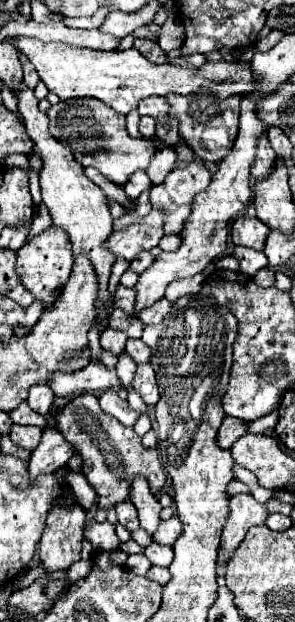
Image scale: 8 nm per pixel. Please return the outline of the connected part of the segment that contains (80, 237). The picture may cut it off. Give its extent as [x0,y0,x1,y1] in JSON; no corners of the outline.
[18,84,114,362]

